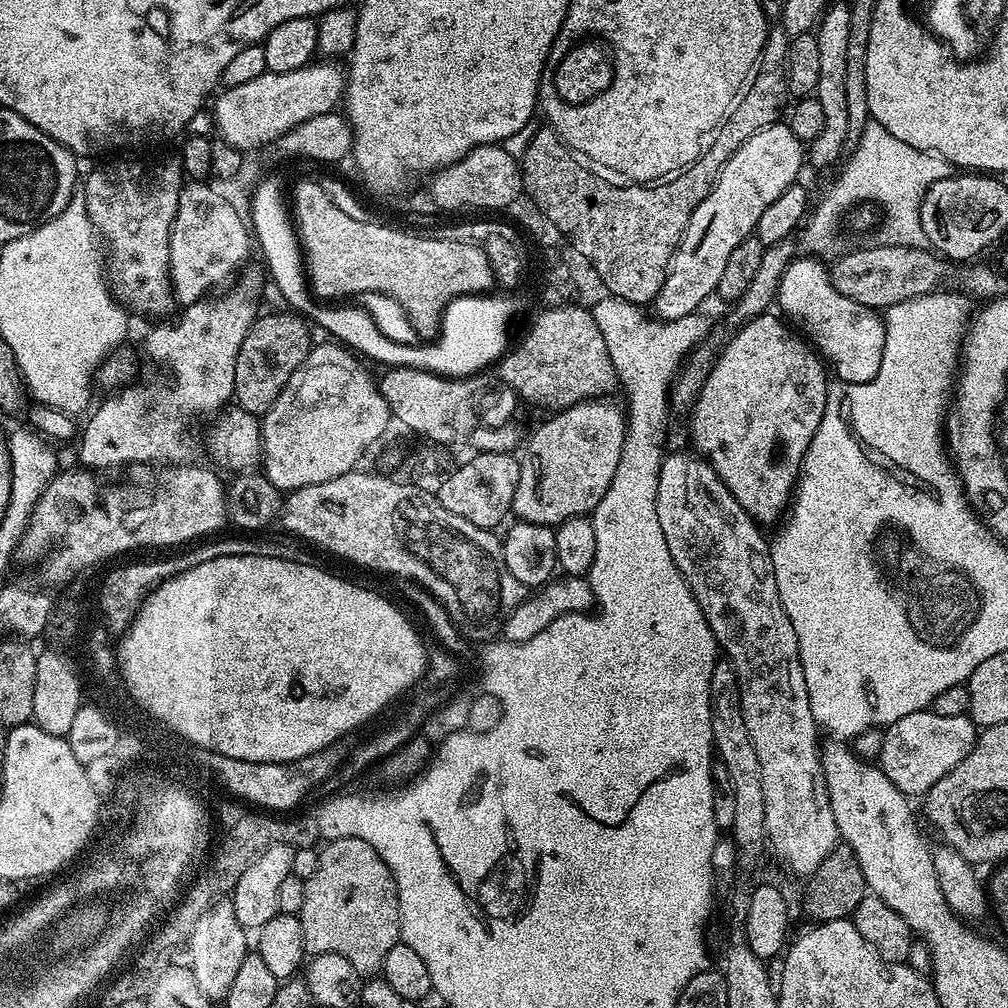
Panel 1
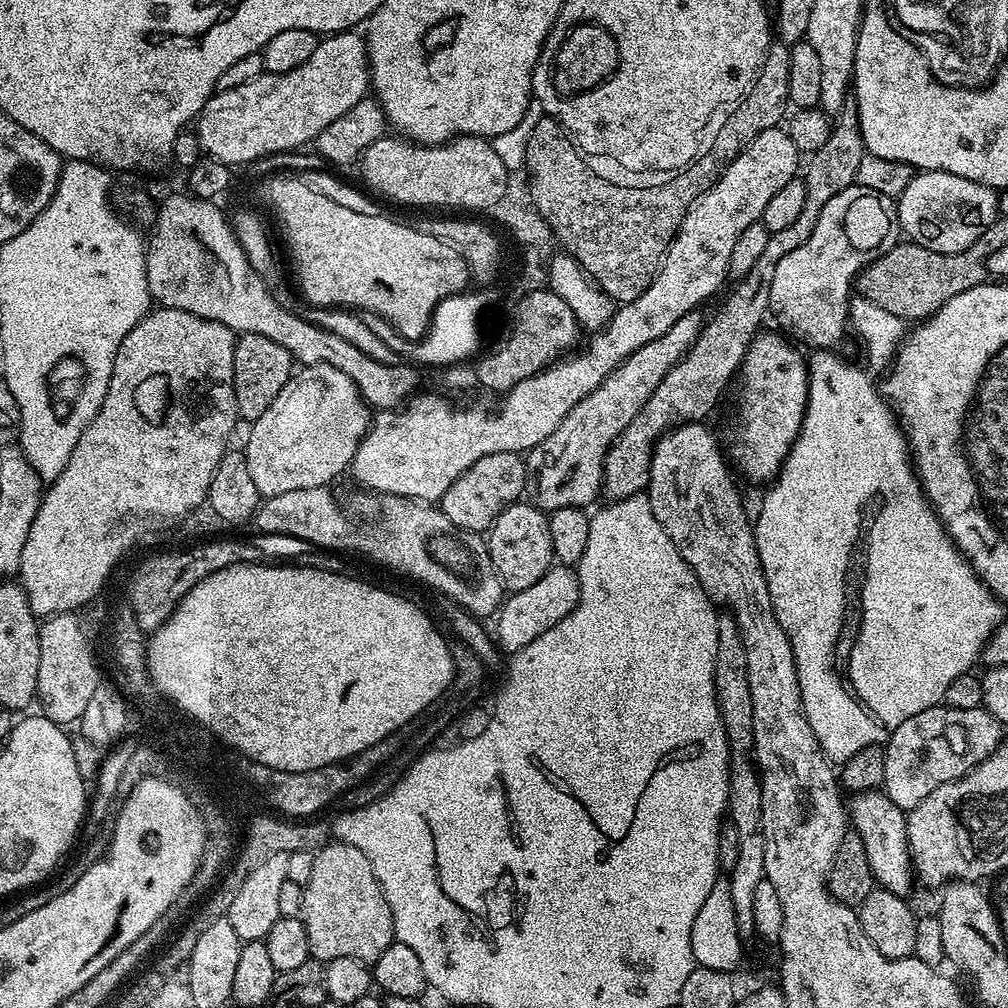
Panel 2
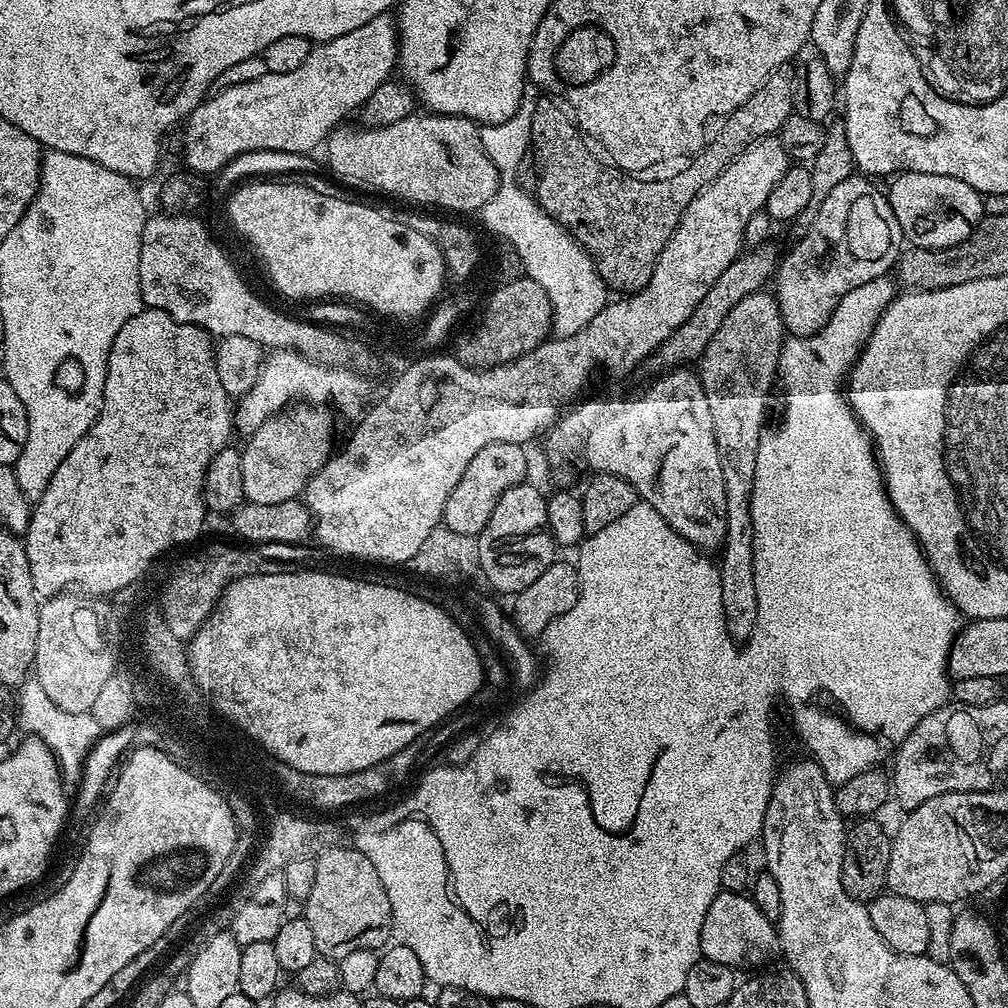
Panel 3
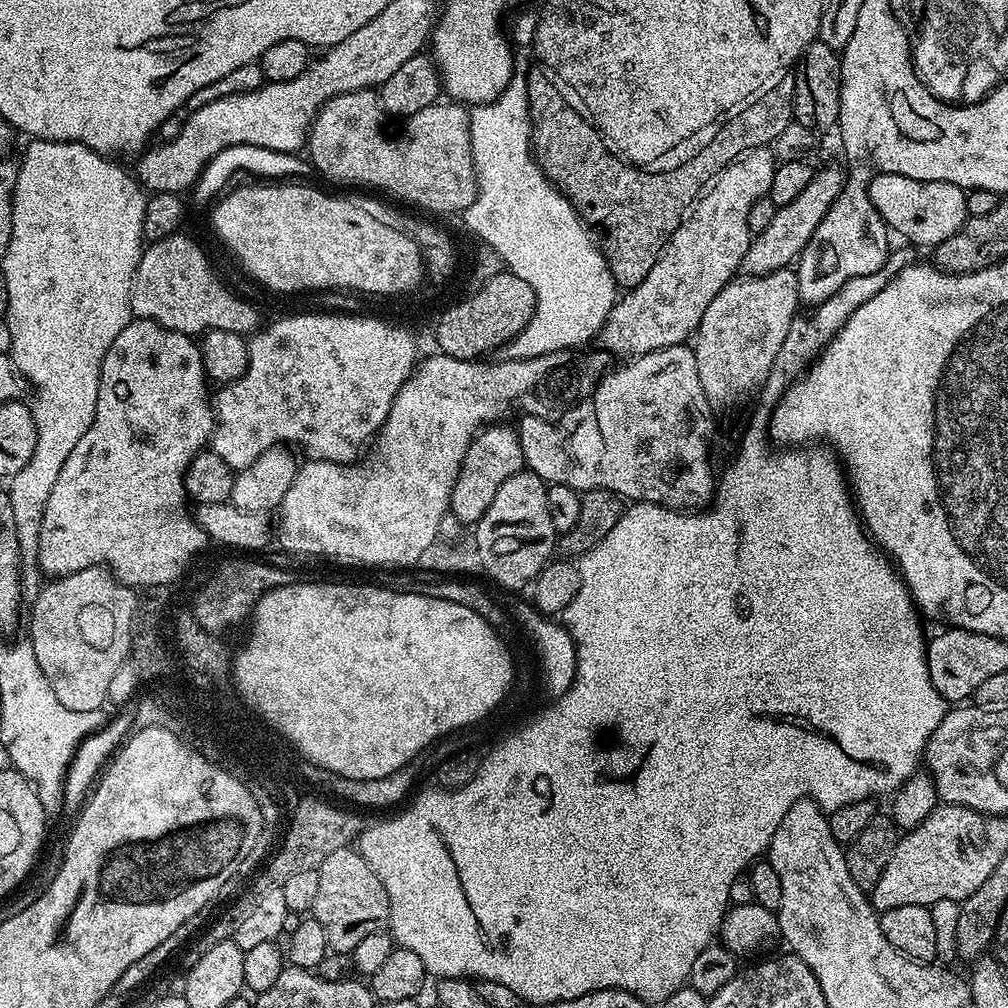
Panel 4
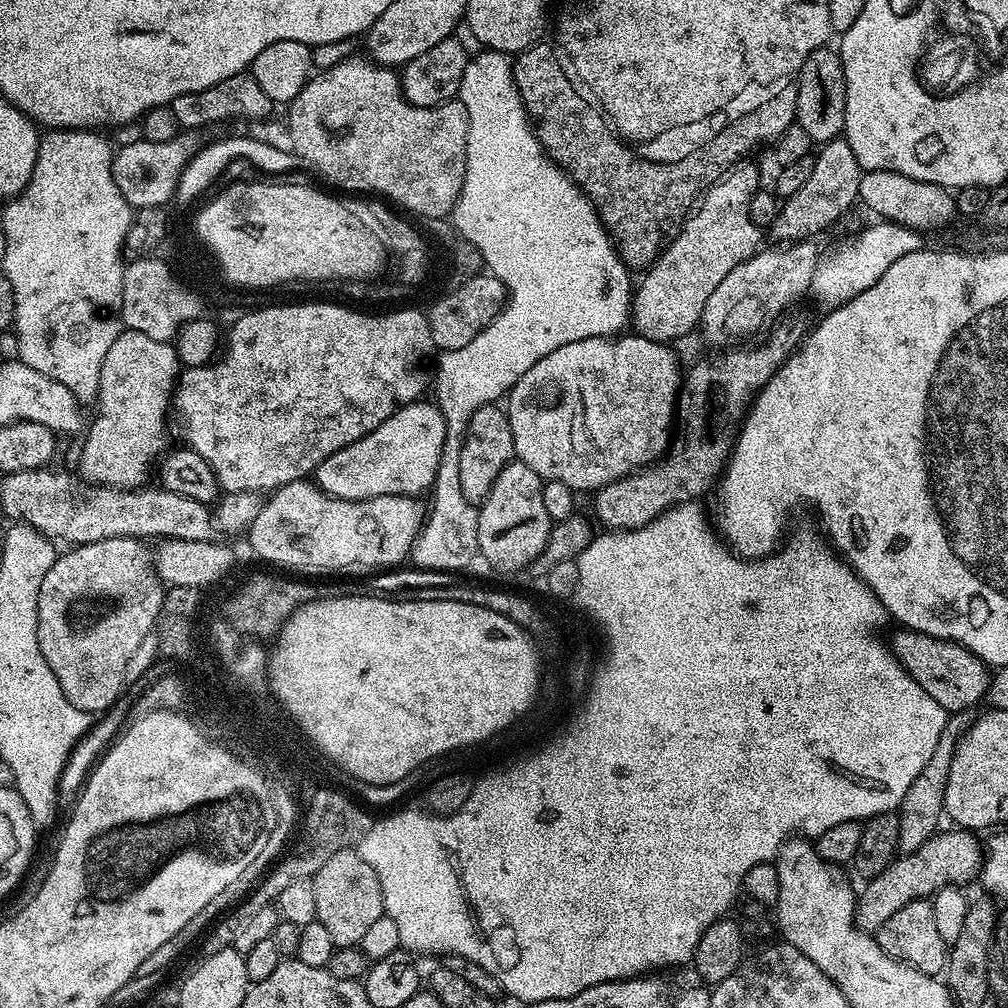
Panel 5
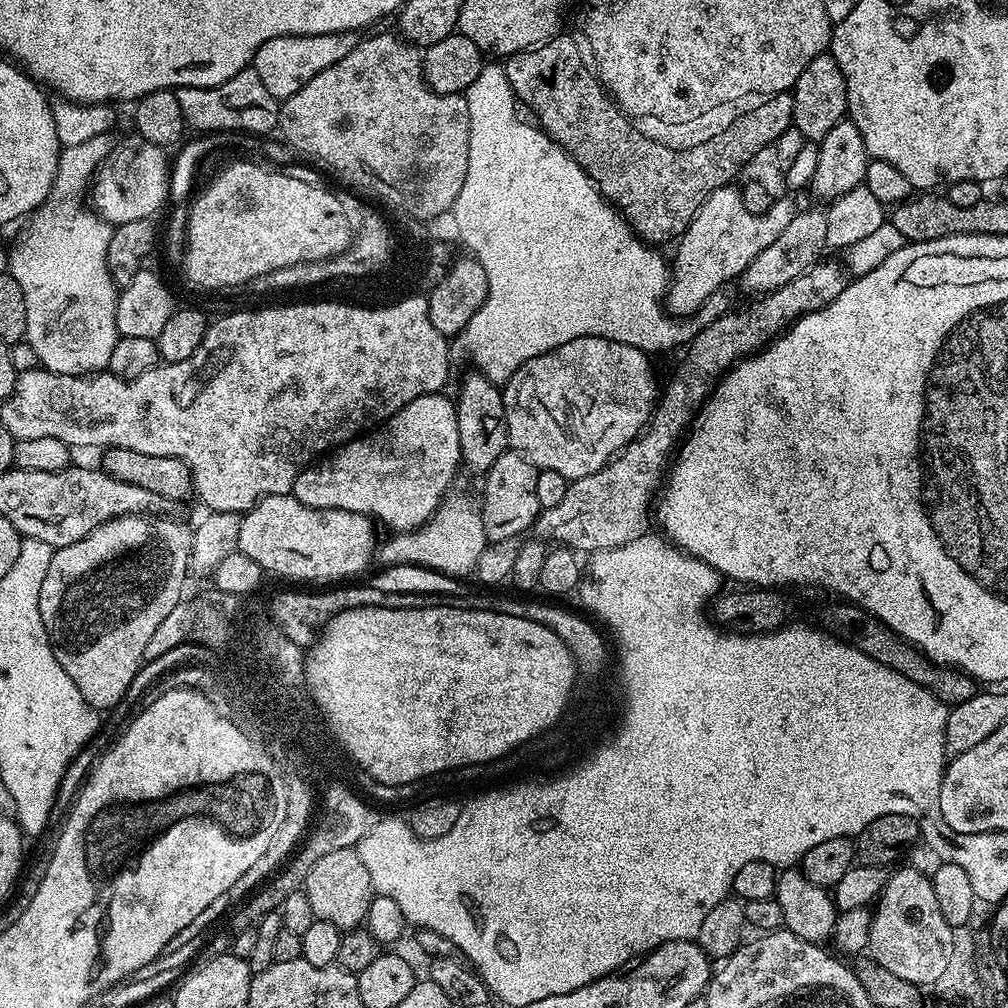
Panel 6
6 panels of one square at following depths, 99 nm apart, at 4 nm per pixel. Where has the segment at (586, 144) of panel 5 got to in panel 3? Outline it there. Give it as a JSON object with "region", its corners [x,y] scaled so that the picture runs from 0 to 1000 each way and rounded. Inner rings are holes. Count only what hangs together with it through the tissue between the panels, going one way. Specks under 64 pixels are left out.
{"region":[[[779,65],[764,73],[764,77],[760,77],[758,84],[751,88],[743,99],[717,118],[709,135],[703,138],[698,148],[690,153],[682,166],[671,174],[660,176],[656,183],[631,183],[631,180],[610,176],[608,172],[595,167],[595,164],[579,151],[578,143],[572,139],[567,124],[557,115],[555,108],[548,107],[547,98],[536,97],[532,100],[532,111],[528,114],[526,136],[526,149],[528,154],[530,153],[532,165],[530,193],[540,210],[549,214],[583,249],[583,255],[589,260],[599,285],[611,292],[626,292],[637,288],[641,280],[645,280],[645,272],[649,272],[649,264],[661,240],[665,240],[681,204],[685,204],[691,191],[709,180],[719,165],[732,153],[739,151],[749,139],[773,132],[776,121],[780,121],[780,117],[787,114],[787,111],[786,68]]]}

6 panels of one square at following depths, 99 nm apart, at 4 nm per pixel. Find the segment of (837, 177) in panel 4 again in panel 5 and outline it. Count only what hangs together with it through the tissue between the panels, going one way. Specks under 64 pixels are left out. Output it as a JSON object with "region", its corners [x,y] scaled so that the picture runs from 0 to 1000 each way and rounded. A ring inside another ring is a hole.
{"region":[[[830,137],[813,144],[809,152],[810,160],[804,177],[792,188],[792,192],[781,195],[774,203],[772,216],[766,221],[764,233],[770,240],[806,238],[813,230],[817,230],[828,218],[833,218],[853,196],[853,177],[855,169],[851,157],[840,139]]]}

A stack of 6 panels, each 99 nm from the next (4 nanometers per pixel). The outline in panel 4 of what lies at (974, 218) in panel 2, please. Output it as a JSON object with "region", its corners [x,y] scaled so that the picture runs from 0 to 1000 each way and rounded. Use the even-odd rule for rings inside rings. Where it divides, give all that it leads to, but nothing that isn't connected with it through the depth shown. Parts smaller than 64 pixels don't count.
{"region":[[[875,173],[868,175],[863,181],[862,194],[867,202],[867,207],[876,216],[880,225],[888,233],[890,230],[891,233],[898,234],[901,237],[898,239],[905,244],[914,244],[913,242],[928,244],[938,240],[938,236],[942,236],[946,231],[952,229],[961,216],[960,205],[958,204],[960,190],[955,187],[946,185],[940,179],[912,179],[895,173]]]}

